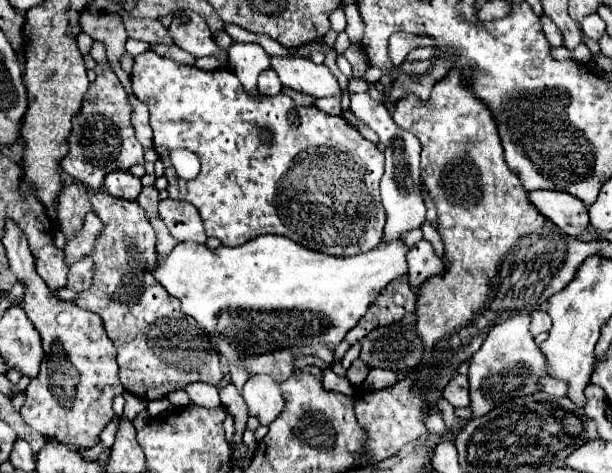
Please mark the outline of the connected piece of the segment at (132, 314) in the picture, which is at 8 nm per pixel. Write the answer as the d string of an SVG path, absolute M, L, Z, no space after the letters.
M103 189L87 193L93 201L93 211L105 227L93 251L93 285L83 291L75 303L103 319L107 337L117 347L123 387L145 401L161 399L193 381L219 387L223 371L219 353L209 335L191 317L181 313L179 301L149 273L157 261L157 251L155 233L145 211L137 201L117 201Z

